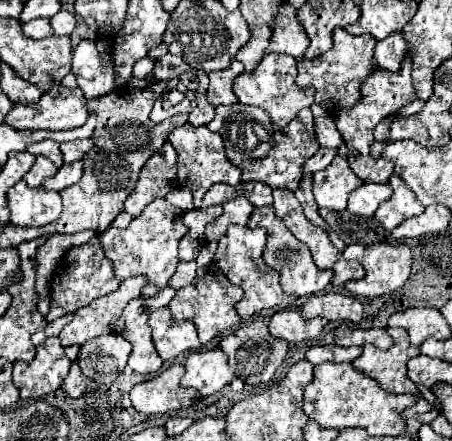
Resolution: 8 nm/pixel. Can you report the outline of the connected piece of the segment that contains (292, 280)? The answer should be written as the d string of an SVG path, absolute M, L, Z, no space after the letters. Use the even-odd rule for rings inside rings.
M255 207L253 213L251 213L251 219L247 221L247 225L251 229L255 229L255 227L267 229L267 245L263 249L263 261L281 275L281 287L287 295L297 295L297 297L315 295L331 283L333 271L331 269L319 269L313 263L309 247L293 237L293 233L285 227L285 223L275 217L271 207Z

